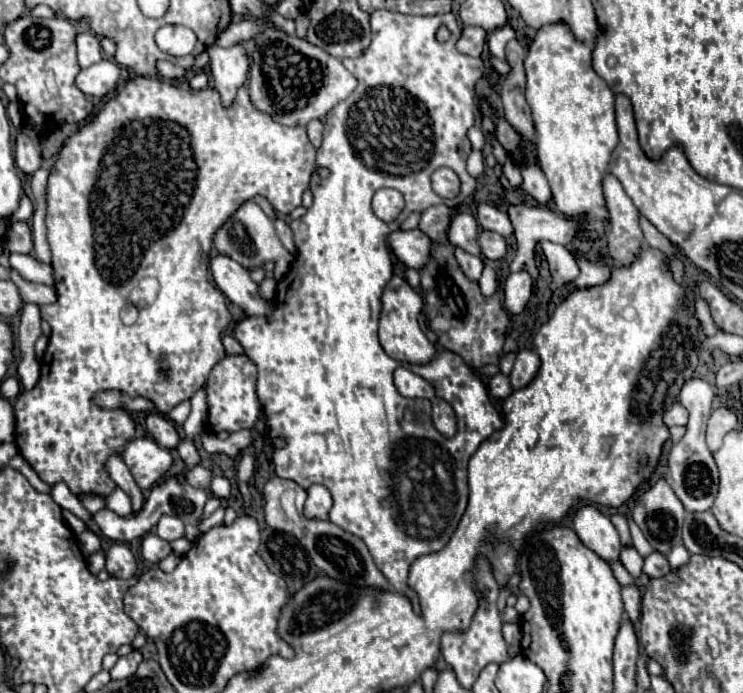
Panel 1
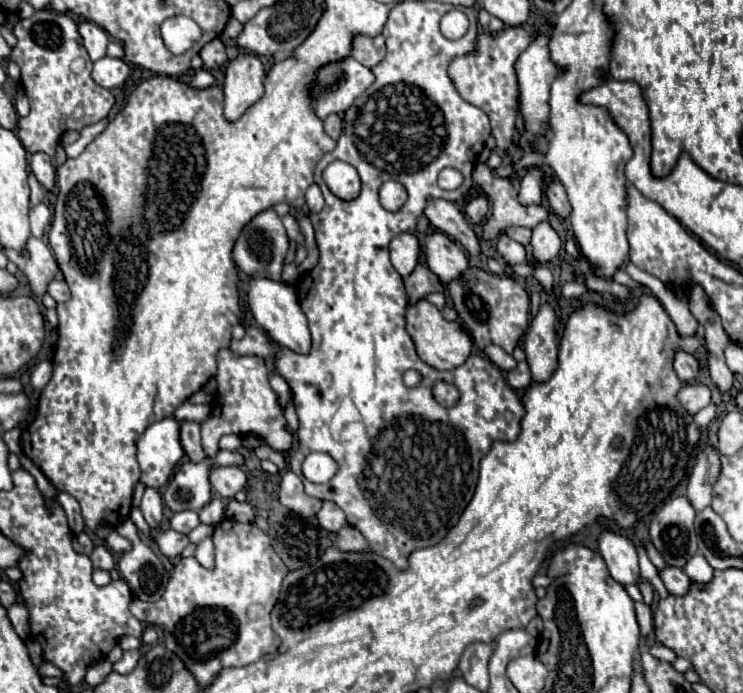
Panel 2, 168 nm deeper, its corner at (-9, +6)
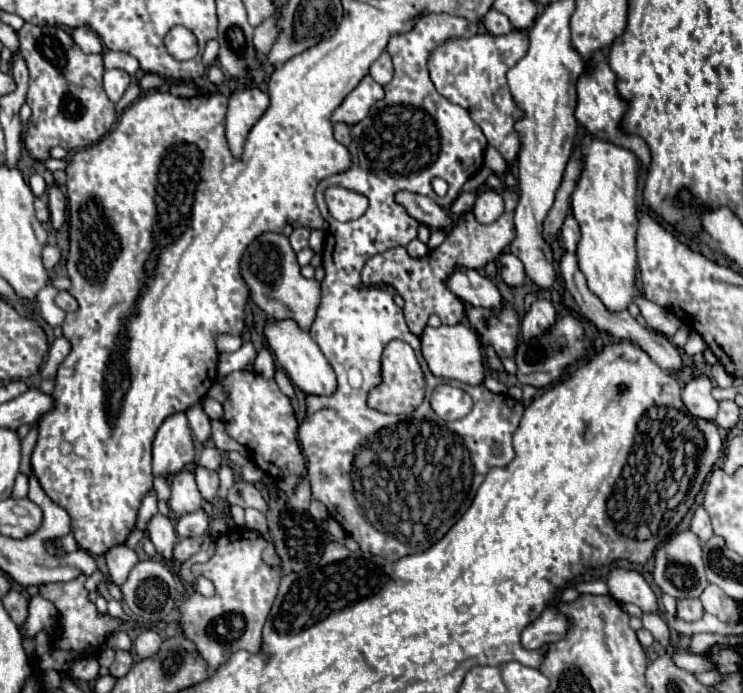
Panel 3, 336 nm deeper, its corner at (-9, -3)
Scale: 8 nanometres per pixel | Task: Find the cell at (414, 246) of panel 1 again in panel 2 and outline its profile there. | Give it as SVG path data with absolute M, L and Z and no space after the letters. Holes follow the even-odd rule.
M441 231L425 235L425 239L421 241L421 249L425 255L425 265L443 283L459 277L469 267L465 251Z

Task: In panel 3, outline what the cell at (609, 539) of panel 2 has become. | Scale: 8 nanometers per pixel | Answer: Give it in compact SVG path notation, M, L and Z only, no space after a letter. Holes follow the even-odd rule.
M615 568L607 578L607 586L619 604L637 604L643 612L659 612L657 598L639 572Z

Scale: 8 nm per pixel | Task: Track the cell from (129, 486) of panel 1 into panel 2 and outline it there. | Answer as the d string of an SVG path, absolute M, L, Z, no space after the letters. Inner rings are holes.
M145 487L139 509L151 527L159 527L163 523L163 501L161 501L161 493L157 489Z

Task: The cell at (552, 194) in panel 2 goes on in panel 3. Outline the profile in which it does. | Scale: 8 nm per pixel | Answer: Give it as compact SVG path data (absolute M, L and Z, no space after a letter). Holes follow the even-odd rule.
M569 214L563 222L563 228L561 228L561 238L563 238L563 246L567 252L575 252L577 250L577 242L581 238L581 232L579 232L579 224L577 220Z

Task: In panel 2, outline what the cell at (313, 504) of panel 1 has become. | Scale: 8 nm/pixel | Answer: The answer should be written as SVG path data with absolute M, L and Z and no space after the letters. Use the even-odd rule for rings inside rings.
M323 501L323 507L319 509L317 519L319 519L321 527L327 529L327 531L331 531L331 533L335 533L335 531L339 531L343 525L347 525L345 513L343 513L337 505L333 505L333 501Z

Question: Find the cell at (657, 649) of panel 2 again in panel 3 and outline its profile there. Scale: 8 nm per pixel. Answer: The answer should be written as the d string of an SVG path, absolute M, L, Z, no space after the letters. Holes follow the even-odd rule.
M673 652L673 658L675 658L675 664L687 672L709 672L713 670L713 662L707 658L707 656L699 656L699 654L679 654L679 652Z

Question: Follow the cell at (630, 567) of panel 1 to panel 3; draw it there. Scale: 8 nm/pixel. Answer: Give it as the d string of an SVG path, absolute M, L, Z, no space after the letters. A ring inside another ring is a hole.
M643 614L643 628L649 630L663 648L671 646L671 630L659 614Z

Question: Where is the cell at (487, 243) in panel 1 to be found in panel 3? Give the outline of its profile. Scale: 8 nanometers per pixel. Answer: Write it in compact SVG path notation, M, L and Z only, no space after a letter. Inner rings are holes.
M509 252L499 258L499 274L507 286L523 286L525 282L525 268L521 260Z

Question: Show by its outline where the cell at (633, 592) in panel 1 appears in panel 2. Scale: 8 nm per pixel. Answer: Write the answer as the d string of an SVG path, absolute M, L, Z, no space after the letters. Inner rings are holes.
M643 601L635 603L635 609L637 609L639 627L641 627L641 637L647 637L647 635L653 631L653 611L651 611L651 607L645 605Z

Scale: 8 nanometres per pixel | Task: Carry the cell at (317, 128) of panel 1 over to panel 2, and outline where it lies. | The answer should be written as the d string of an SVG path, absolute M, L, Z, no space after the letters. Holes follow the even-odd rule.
M329 115L325 121L325 133L331 137L331 139L337 139L339 133L341 133L341 117L339 115Z

